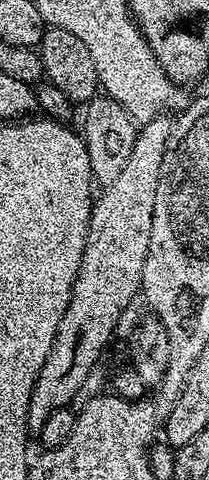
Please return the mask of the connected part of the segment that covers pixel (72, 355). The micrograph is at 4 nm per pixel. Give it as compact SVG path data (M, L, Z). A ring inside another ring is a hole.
M168 117L143 124L137 130L134 150L130 152L130 157L114 185L101 190L95 196L90 225L84 233L82 261L76 268L76 280L68 296L68 308L60 316L58 333L52 336L50 353L44 358L42 369L36 375L34 389L28 392L29 432L39 433L42 425L46 425L46 417L50 417L50 413L75 404L76 394L91 377L100 354L107 349L108 342L120 323L120 314L131 305L135 295L137 298L141 294L142 265L146 265L146 253L150 249L150 229L154 225L154 197L158 193L158 177L162 177L162 157L166 157L172 124L173 120Z

